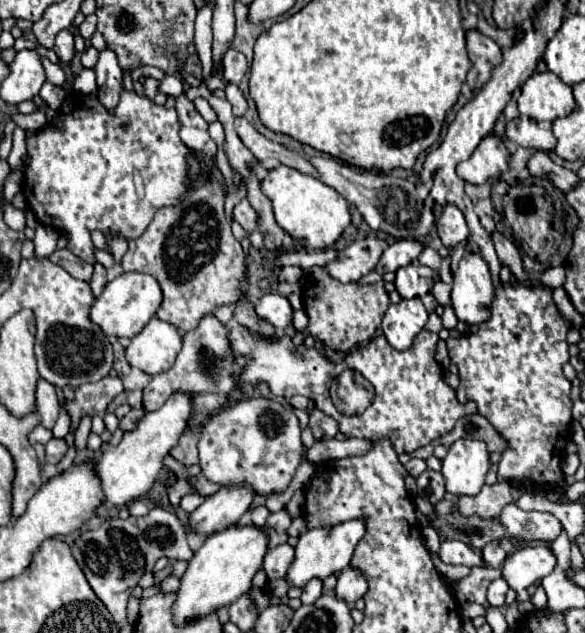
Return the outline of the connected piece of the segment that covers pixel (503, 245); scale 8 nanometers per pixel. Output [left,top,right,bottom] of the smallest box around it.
[492,231,528,281]

